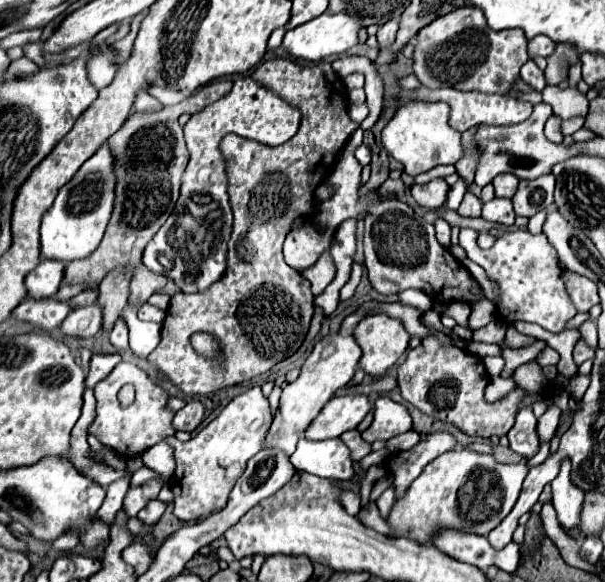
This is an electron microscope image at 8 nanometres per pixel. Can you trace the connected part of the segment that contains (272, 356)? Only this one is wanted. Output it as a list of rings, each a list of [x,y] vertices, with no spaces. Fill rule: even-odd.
[[[275,57],[263,61],[253,75],[299,107],[303,119],[299,131],[279,147],[263,147],[237,135],[227,135],[221,143],[227,161],[229,203],[235,215],[227,269],[207,291],[179,291],[171,297],[161,343],[147,357],[187,395],[205,395],[249,381],[301,347],[313,317],[311,283],[283,261],[281,247],[295,219],[315,215],[315,189],[327,179],[345,143],[359,127],[347,115],[347,89],[329,63],[301,65]],[[193,333],[209,333],[219,339],[223,361],[213,363],[201,357],[191,345]]]

